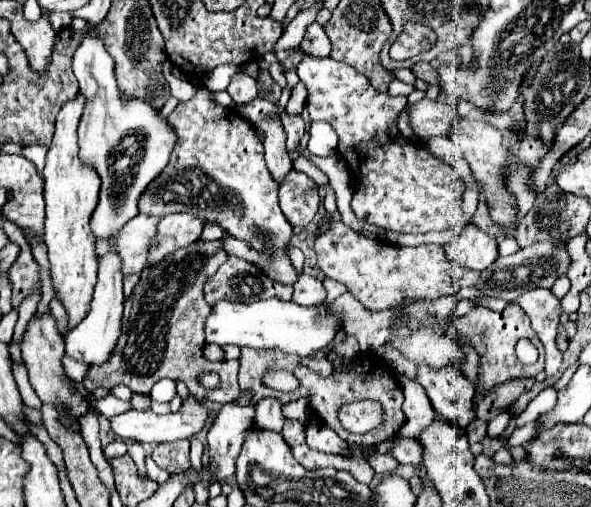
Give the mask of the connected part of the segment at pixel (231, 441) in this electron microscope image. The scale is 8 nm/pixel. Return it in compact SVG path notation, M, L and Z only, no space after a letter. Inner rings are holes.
M227 402L221 406L219 414L213 418L207 432L207 446L211 452L211 462L217 462L217 482L225 482L235 474L235 460L241 452L245 430L255 418L253 406L243 406L237 402Z

